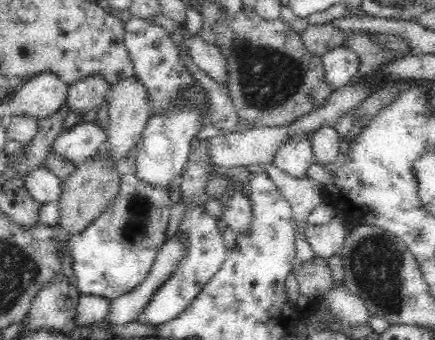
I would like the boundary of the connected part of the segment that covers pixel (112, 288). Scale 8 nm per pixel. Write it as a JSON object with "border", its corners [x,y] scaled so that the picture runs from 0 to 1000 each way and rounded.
{"border":[[[280,503],[278,556],[274,556],[269,579],[251,597],[246,615],[200,662],[191,679],[152,697],[156,738],[168,762],[172,835],[189,868],[269,879],[269,874],[301,862],[333,821],[356,768],[363,735],[377,721],[384,638],[398,591],[386,576],[382,556],[343,550],[320,535],[320,524],[310,521],[301,503]]]}

